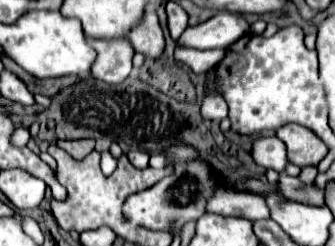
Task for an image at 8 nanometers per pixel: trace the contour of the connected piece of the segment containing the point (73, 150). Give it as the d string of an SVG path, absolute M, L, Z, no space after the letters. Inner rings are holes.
M60 140L58 146L64 148L72 158L76 160L84 160L84 156L88 156L94 150L94 140Z

